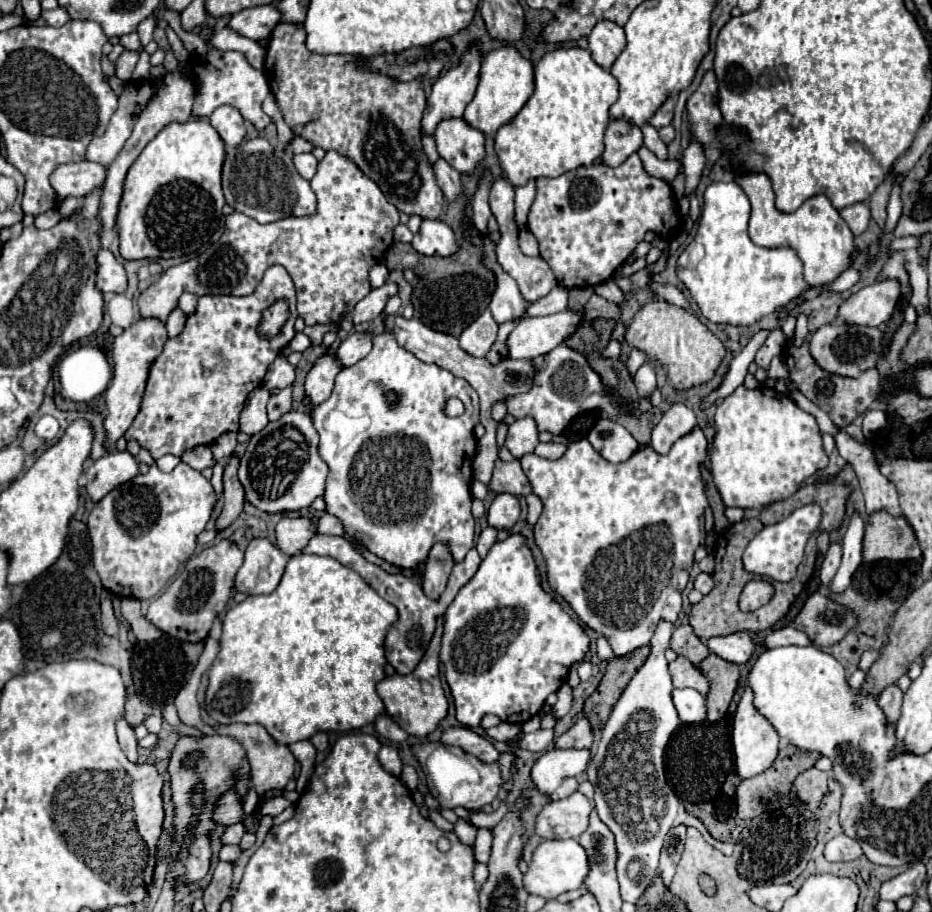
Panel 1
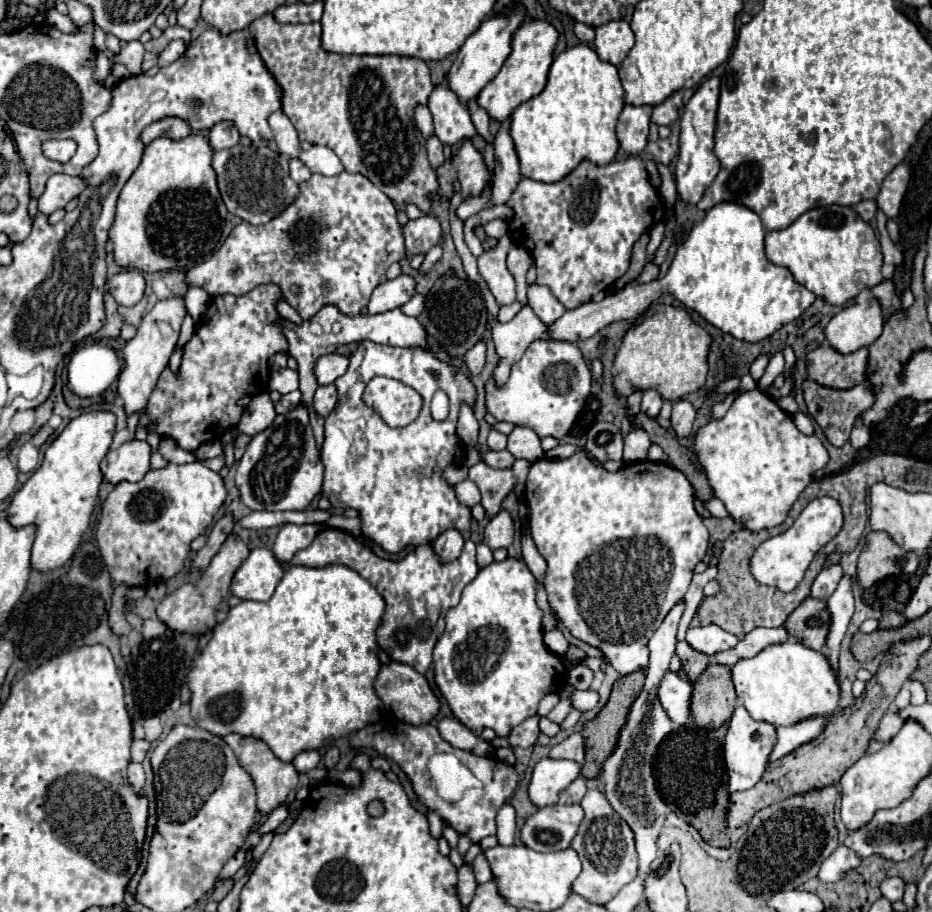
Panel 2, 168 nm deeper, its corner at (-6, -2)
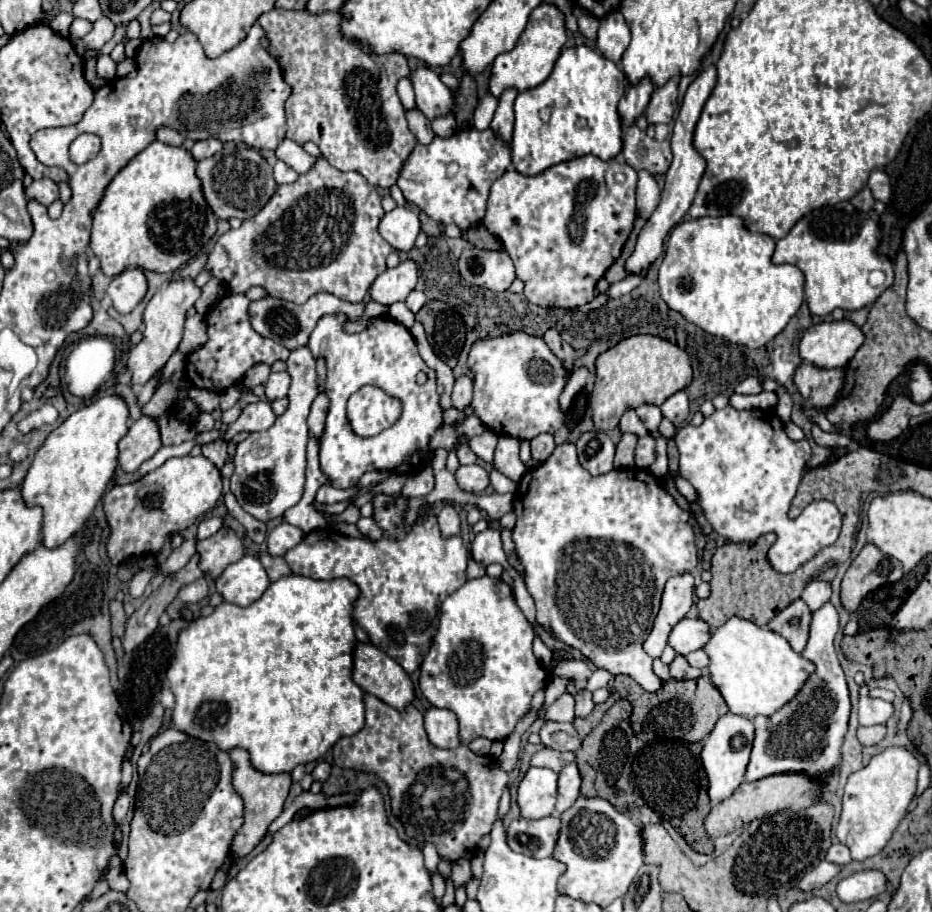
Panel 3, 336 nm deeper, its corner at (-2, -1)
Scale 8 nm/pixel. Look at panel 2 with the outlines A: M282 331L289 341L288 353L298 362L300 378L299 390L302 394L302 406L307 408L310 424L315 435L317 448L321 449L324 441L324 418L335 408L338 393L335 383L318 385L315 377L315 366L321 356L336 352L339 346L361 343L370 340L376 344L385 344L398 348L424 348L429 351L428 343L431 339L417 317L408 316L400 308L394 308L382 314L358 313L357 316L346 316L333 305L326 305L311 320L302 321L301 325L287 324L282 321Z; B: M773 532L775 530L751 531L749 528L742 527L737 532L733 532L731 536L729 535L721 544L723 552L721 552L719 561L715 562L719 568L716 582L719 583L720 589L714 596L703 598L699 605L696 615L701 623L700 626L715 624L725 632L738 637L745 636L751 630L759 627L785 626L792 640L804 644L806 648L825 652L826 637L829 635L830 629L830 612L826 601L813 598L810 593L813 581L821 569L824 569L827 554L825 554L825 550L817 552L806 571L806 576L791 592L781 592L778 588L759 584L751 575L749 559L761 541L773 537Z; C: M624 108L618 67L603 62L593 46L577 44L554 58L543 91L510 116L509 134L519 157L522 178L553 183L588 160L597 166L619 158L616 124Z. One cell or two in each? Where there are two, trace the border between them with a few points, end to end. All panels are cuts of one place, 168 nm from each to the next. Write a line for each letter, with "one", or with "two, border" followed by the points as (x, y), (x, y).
A: two, border (318, 385), (314, 391), (311, 404), (312, 408), (323, 418)
B: two, border (809, 596), (786, 618), (784, 625)
C: one

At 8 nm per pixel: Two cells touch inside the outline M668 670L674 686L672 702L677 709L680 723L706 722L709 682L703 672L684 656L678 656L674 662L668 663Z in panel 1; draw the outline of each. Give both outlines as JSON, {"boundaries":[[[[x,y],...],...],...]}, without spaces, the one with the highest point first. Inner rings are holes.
{"boundaries":[[[[678,656],[674,662],[668,663],[668,670],[674,688],[689,687],[700,692],[703,697],[706,697],[709,690],[709,682],[703,672],[687,661],[687,658]]],[[[689,687],[674,688],[671,697],[680,723],[706,722],[706,697],[700,692]]]]}

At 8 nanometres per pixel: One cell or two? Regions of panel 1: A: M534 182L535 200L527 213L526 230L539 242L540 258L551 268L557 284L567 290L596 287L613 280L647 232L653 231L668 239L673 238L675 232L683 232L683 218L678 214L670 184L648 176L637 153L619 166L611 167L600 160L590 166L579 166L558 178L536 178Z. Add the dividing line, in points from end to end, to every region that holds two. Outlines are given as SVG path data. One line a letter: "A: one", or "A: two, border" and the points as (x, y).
A: one

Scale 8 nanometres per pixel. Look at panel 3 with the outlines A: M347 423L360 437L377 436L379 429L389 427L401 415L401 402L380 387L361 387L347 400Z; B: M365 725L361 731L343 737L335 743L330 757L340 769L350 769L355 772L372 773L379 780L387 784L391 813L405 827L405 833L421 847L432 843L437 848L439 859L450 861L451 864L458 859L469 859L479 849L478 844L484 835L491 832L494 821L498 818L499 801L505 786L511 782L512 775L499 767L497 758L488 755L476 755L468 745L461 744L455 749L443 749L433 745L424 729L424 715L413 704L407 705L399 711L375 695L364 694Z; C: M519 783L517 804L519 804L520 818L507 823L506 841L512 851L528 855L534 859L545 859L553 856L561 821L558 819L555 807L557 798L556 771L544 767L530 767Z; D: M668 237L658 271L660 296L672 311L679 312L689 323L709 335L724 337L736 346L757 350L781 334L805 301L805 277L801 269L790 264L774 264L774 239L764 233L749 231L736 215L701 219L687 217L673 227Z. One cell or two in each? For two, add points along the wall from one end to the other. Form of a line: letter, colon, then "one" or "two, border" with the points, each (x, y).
A: one
B: one
C: two, border (555, 813), (538, 819), (520, 817)
D: one

